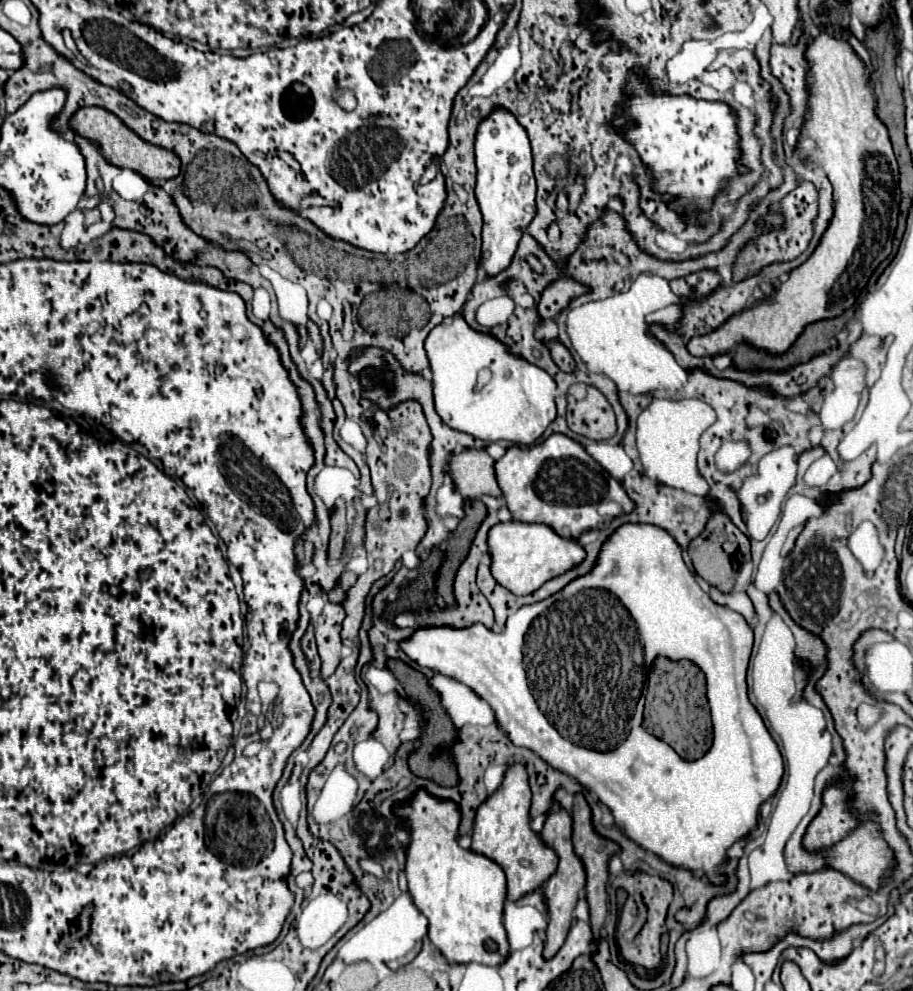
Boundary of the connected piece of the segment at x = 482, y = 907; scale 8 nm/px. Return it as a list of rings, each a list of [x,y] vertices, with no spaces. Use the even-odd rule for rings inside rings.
[[[420,789],[412,801],[398,805],[396,813],[402,815],[404,825],[410,829],[412,843],[408,847],[406,859],[406,879],[408,879],[408,893],[412,895],[416,907],[424,913],[430,921],[428,937],[430,941],[442,951],[442,955],[452,965],[466,965],[466,963],[482,963],[498,967],[510,955],[508,937],[502,925],[504,915],[504,901],[506,901],[506,877],[504,871],[484,855],[472,853],[458,845],[458,825],[460,825],[460,811],[452,801],[440,801]]]

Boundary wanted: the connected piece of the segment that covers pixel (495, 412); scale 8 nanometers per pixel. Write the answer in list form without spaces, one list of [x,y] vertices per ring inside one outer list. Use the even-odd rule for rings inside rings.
[[[456,313],[450,325],[436,325],[430,331],[424,349],[434,377],[436,411],[454,431],[484,441],[506,439],[520,445],[532,445],[556,419],[554,379],[544,369],[510,353],[498,337],[474,331],[462,313]],[[482,369],[490,369],[492,377],[480,387],[478,375]]]

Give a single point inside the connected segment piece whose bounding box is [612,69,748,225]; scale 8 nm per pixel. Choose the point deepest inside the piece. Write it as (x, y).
(690, 147)

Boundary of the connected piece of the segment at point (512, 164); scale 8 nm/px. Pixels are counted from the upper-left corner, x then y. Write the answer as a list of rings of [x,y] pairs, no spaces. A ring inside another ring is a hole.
[[[496,109],[486,117],[476,133],[476,199],[484,217],[482,229],[482,259],[480,269],[486,277],[496,277],[508,269],[516,253],[522,231],[536,215],[536,179],[532,173],[530,141],[516,117],[504,109]]]

